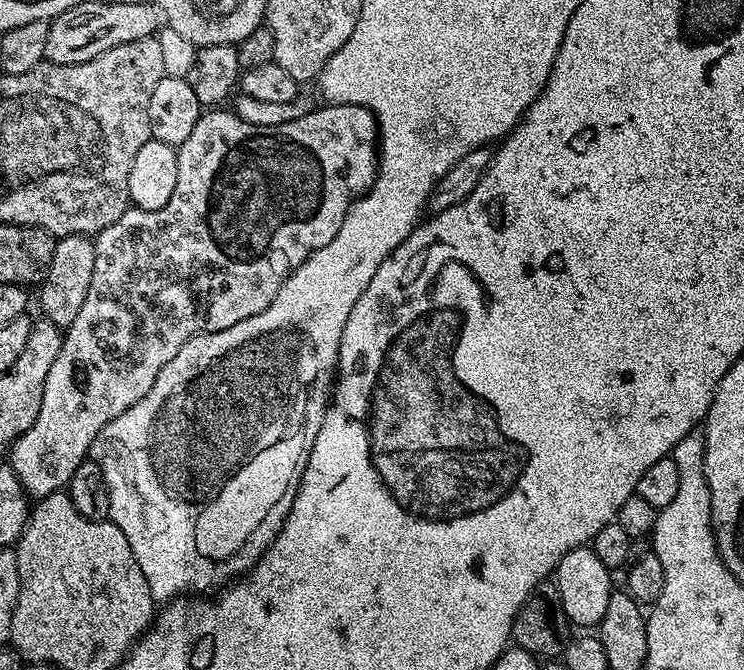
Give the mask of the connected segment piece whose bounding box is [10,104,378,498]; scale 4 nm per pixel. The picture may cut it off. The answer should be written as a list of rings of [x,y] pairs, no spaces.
[[[328,104],[327,106],[313,107],[310,114],[306,114],[297,120],[290,122],[282,122],[278,126],[256,126],[254,122],[244,122],[242,118],[238,118],[236,113],[231,110],[208,110],[198,118],[198,122],[191,132],[190,138],[186,138],[186,142],[178,145],[178,182],[174,186],[174,194],[170,198],[170,202],[166,202],[166,206],[162,206],[162,210],[142,210],[141,208],[128,207],[122,214],[122,218],[118,218],[118,222],[114,222],[114,226],[106,226],[106,230],[96,233],[94,243],[94,278],[90,278],[90,290],[86,290],[86,300],[82,303],[82,310],[78,313],[72,325],[68,326],[63,333],[64,341],[62,342],[62,350],[58,350],[58,358],[54,358],[54,366],[50,366],[50,374],[46,374],[46,382],[42,390],[42,406],[38,410],[38,418],[34,418],[34,426],[30,430],[26,430],[26,434],[22,434],[12,443],[10,453],[10,466],[14,470],[14,474],[22,482],[24,491],[29,497],[39,498],[41,496],[49,496],[55,492],[67,489],[70,478],[74,478],[74,470],[78,470],[78,466],[83,460],[89,459],[92,444],[98,438],[98,434],[102,430],[102,426],[106,426],[114,418],[118,418],[118,414],[122,414],[126,410],[130,410],[130,406],[134,406],[142,398],[146,398],[146,394],[150,394],[150,386],[154,386],[154,378],[158,378],[158,374],[162,370],[162,366],[166,366],[166,362],[170,362],[170,358],[174,358],[174,354],[178,354],[178,350],[182,350],[182,346],[190,338],[200,336],[204,332],[217,332],[218,330],[226,330],[230,326],[234,326],[238,322],[242,322],[246,318],[250,318],[254,314],[262,314],[262,310],[266,310],[266,306],[270,306],[270,302],[274,302],[274,298],[278,294],[278,290],[282,290],[282,286],[286,282],[286,278],[290,278],[293,272],[298,270],[298,266],[302,266],[302,262],[306,262],[306,258],[310,258],[318,250],[322,250],[322,246],[326,246],[333,238],[334,234],[338,234],[338,230],[342,226],[342,222],[346,218],[348,208],[353,200],[361,197],[364,193],[369,192],[373,182],[376,181],[376,169],[378,167],[378,129],[376,127],[376,119],[374,114],[368,108],[363,108],[357,104]]]

